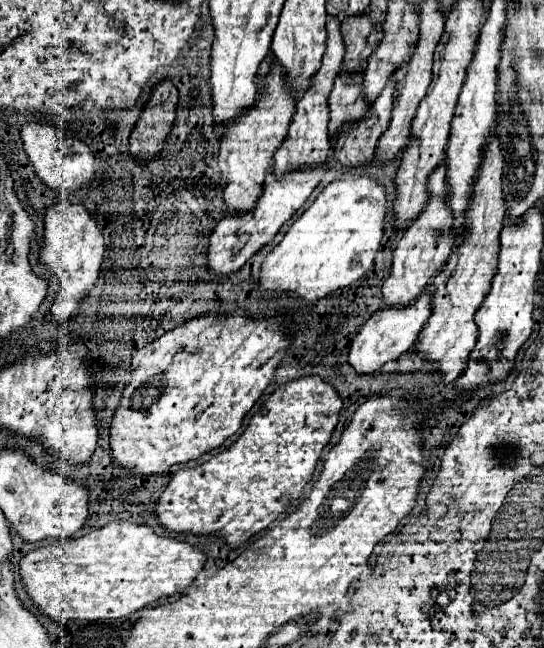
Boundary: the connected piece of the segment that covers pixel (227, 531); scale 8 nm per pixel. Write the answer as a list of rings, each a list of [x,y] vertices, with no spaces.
[[[302,376],[290,384],[282,384],[262,404],[260,412],[252,416],[244,434],[232,446],[214,454],[208,462],[202,462],[194,468],[182,468],[172,476],[156,506],[162,526],[174,532],[218,534],[224,536],[232,548],[244,544],[256,532],[268,528],[276,518],[290,512],[296,498],[302,498],[304,488],[312,480],[320,454],[330,442],[330,436],[338,424],[340,408],[342,398],[338,392],[334,392],[326,380],[318,380],[318,376]]]

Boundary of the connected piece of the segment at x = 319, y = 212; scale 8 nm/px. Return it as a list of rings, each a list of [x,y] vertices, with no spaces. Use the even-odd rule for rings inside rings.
[[[348,174],[330,182],[264,260],[260,272],[262,296],[270,298],[270,292],[276,290],[280,294],[292,292],[304,300],[318,300],[362,278],[372,268],[382,244],[386,206],[384,184],[370,174]]]

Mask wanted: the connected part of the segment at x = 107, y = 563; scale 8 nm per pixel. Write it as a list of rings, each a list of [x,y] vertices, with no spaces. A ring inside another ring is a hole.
[[[116,520],[104,528],[92,530],[86,536],[72,538],[68,542],[50,542],[48,546],[28,552],[20,560],[20,576],[28,590],[28,596],[38,608],[56,622],[64,620],[110,620],[124,618],[132,612],[170,596],[176,596],[188,588],[198,572],[204,568],[208,556],[204,550],[194,548],[190,542],[180,538],[168,538],[156,534],[146,524],[134,524],[128,520]]]

